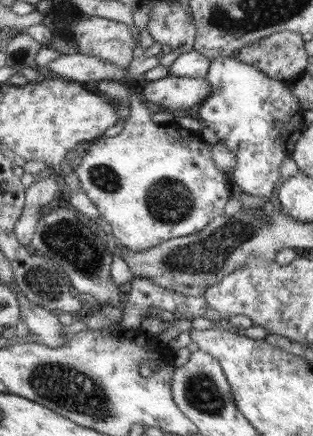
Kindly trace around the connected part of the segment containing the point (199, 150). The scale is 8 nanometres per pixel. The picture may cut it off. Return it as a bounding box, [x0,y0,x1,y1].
[74,85,234,251]

